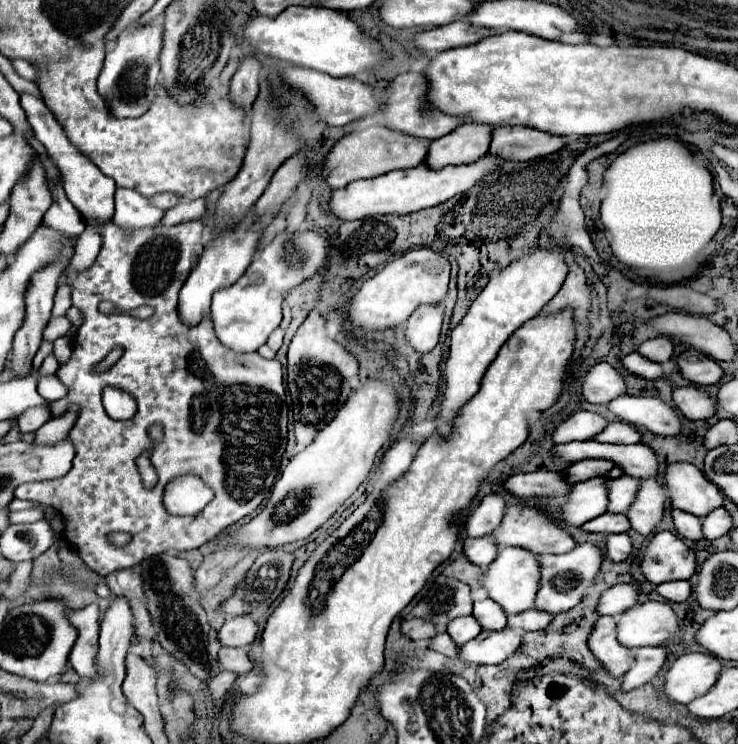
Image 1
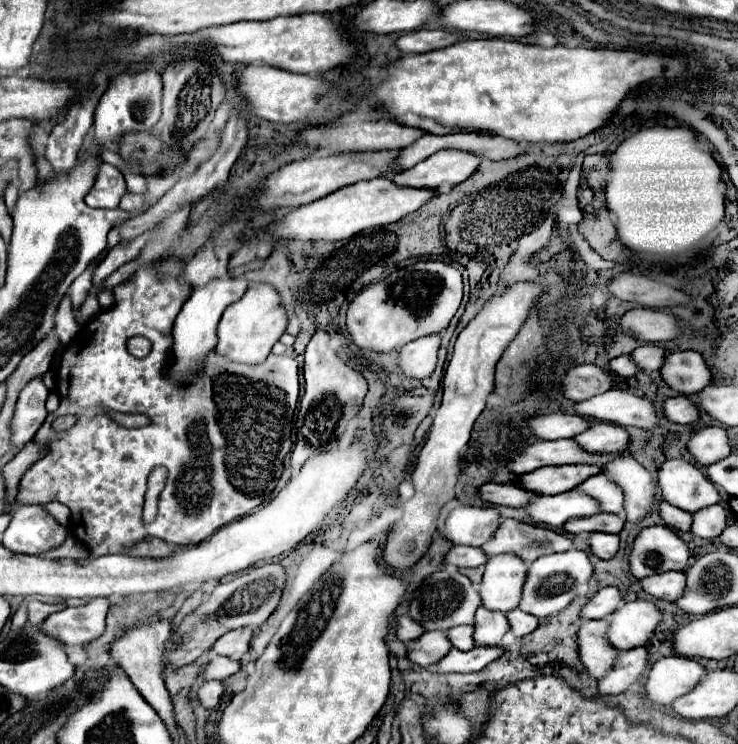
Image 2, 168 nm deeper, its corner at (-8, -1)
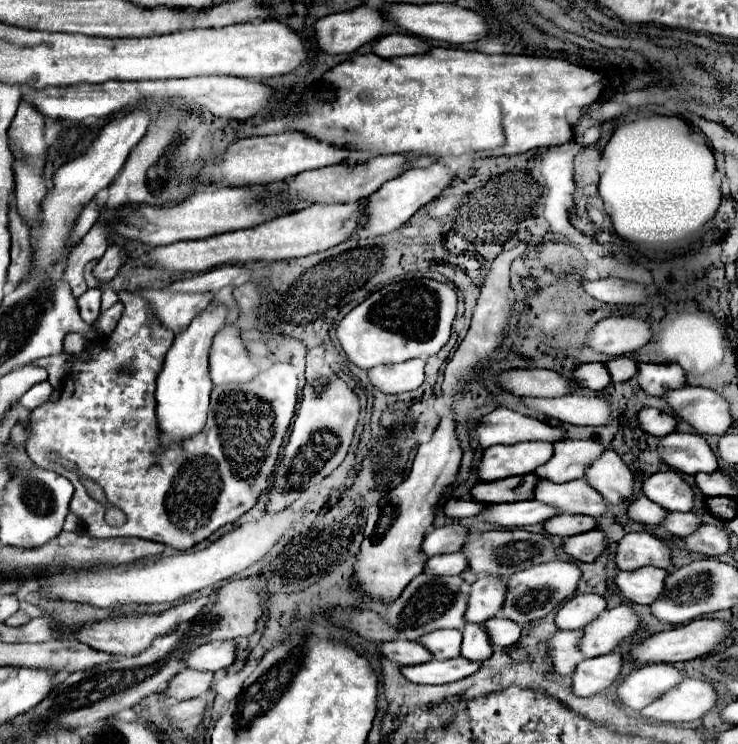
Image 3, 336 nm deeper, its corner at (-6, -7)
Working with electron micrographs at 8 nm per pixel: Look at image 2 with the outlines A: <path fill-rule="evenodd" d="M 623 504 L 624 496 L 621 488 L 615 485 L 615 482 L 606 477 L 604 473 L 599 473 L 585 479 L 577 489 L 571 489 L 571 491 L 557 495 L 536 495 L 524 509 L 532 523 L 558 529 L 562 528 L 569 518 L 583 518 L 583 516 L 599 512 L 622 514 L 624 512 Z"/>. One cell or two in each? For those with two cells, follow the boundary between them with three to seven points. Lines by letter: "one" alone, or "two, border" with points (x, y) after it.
A: two, border (576, 489), (589, 495), (598, 504), (601, 511)

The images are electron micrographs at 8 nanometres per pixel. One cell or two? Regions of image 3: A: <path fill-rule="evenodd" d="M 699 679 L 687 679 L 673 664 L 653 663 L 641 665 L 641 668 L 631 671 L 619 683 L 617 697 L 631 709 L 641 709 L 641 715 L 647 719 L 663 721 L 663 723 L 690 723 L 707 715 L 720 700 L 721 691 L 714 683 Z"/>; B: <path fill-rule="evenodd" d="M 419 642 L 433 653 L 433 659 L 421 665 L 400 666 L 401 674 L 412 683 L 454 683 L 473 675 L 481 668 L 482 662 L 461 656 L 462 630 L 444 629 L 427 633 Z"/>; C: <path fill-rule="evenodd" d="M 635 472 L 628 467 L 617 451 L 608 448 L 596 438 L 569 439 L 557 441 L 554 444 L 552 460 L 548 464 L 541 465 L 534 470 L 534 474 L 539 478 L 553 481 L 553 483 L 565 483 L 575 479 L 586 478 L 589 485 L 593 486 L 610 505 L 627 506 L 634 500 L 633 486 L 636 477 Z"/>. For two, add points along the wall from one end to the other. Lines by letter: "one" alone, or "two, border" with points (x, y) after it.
A: two, border (683, 675), (679, 684), (676, 684), (641, 709)
B: two, border (460, 656), (443, 659), (433, 658)
C: two, border (607, 447), (586, 469), (585, 477)

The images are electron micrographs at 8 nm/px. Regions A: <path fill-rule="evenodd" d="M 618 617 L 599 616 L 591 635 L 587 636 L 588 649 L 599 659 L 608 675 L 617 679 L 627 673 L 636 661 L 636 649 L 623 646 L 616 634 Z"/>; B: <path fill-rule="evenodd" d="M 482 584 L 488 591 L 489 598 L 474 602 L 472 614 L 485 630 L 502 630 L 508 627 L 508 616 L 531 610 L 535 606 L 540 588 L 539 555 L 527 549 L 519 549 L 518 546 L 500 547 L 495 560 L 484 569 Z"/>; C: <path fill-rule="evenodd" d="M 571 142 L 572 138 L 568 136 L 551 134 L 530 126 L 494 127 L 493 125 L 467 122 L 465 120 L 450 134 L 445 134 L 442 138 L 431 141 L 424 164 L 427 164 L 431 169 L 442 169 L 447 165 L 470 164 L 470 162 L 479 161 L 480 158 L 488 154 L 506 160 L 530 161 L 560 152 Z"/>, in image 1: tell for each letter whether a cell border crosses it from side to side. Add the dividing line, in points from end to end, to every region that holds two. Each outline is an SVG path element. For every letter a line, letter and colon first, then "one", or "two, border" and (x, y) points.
A: one
B: two, border (489, 598), (499, 606), (507, 616)
C: two, border (494, 127), (491, 130), (491, 139), (487, 147), (488, 153)

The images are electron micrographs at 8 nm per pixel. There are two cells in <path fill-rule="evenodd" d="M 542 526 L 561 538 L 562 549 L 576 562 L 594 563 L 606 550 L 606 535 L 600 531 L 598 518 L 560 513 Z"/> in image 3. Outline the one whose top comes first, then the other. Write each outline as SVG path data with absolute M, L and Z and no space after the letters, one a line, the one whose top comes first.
M560 513L553 517L552 520L546 521L542 526L547 533L564 539L598 529L600 528L600 521L598 518L588 515Z
M600 528L561 539L564 552L576 562L594 563L607 547L606 535Z

